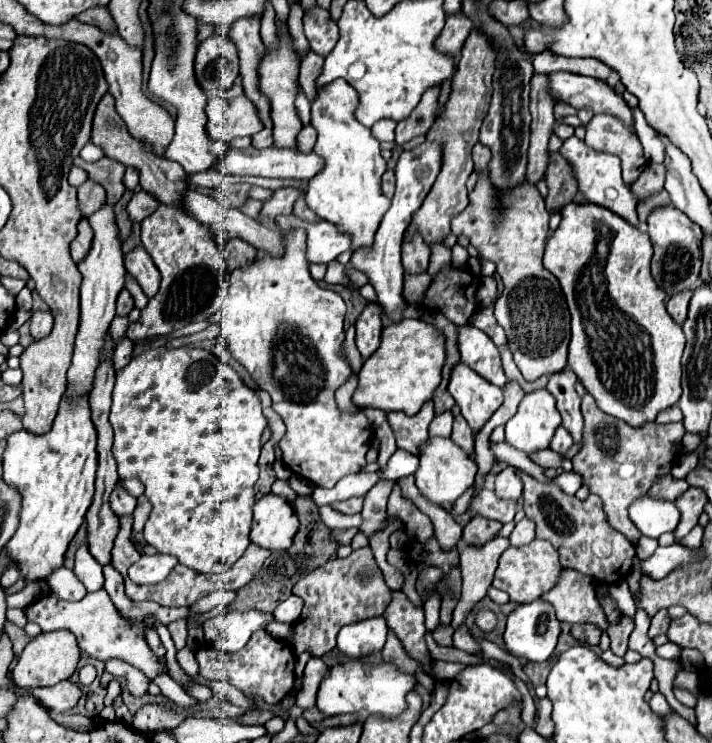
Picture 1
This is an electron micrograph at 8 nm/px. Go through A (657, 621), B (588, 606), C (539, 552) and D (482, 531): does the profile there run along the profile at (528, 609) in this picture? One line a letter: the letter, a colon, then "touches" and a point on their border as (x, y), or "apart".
A: apart
B: touches (553, 608)
C: touches (528, 601)
D: apart

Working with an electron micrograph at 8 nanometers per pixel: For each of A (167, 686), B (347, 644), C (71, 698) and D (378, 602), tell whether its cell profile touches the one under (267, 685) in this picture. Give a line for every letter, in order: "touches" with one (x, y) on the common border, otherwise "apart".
A: apart
B: apart
C: apart
D: touches (291, 648)

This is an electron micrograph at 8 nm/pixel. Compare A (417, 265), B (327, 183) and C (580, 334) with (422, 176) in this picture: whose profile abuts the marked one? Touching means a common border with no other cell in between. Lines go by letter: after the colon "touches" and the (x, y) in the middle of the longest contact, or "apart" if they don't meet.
A: touches (400, 256)
B: touches (376, 231)
C: apart

